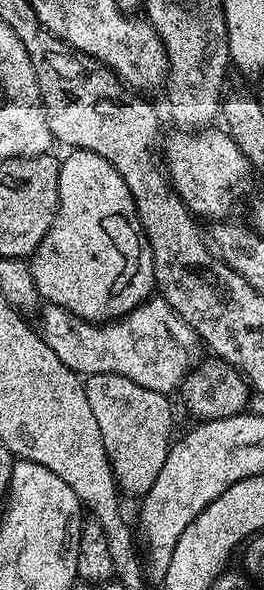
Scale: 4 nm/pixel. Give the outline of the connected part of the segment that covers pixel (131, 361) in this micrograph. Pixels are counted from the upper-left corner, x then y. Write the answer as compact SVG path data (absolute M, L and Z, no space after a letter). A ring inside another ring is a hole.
M153 296L121 318L101 323L87 322L61 306L52 306L54 353L68 369L79 376L96 373L116 373L154 392L171 395L179 391L184 378L197 365L198 337L190 324L159 296ZM172 390L172 392L171 392Z

